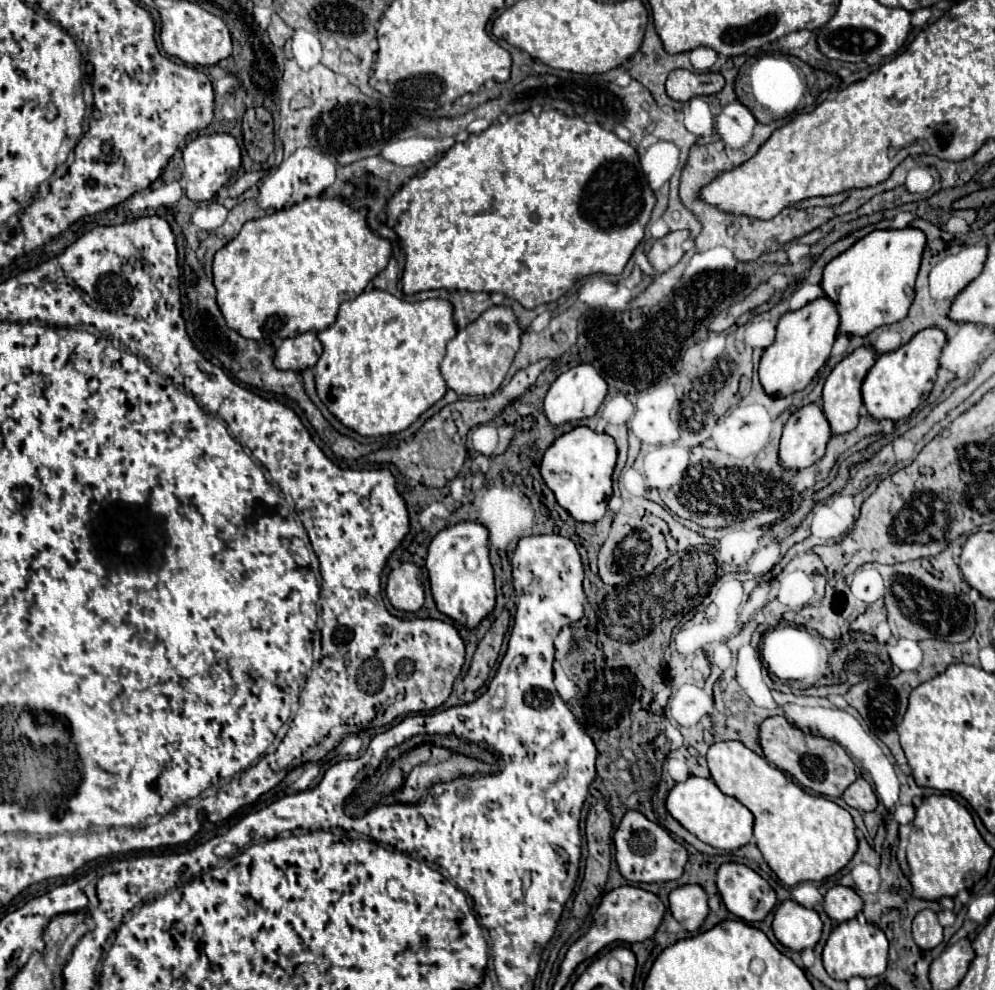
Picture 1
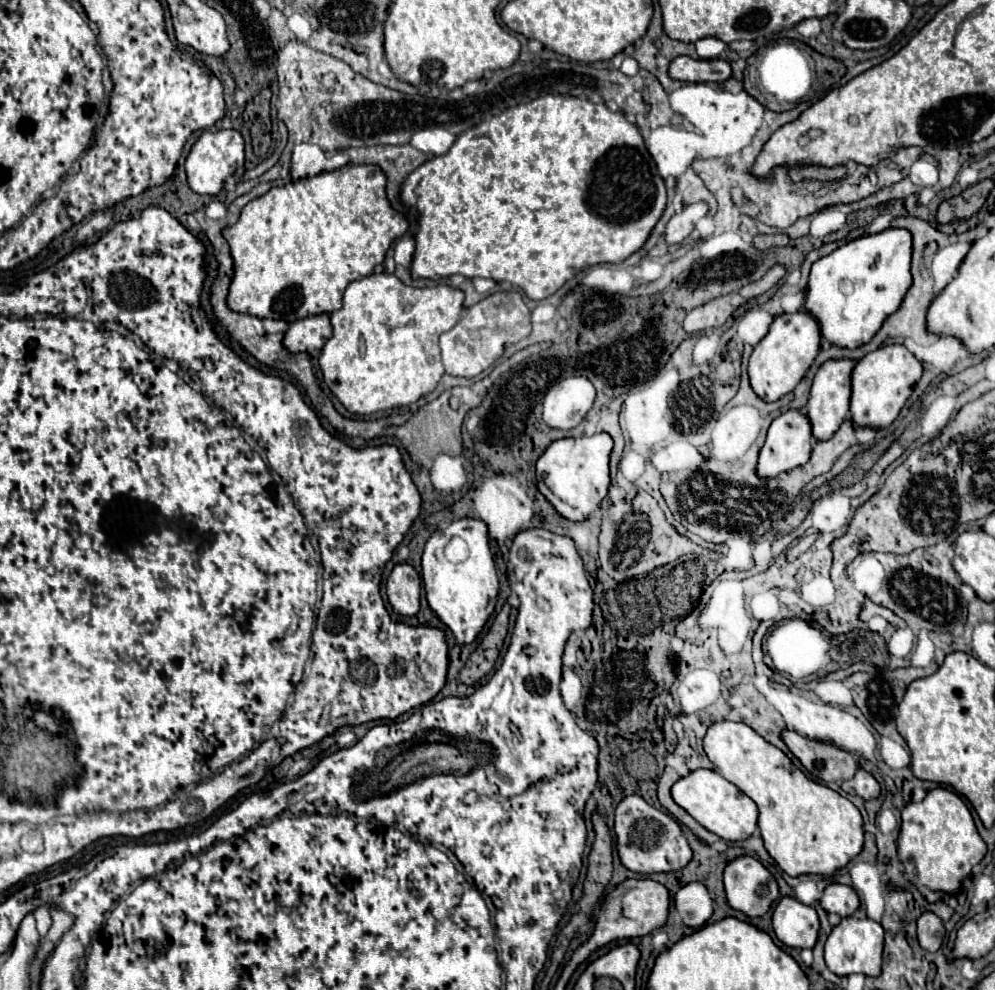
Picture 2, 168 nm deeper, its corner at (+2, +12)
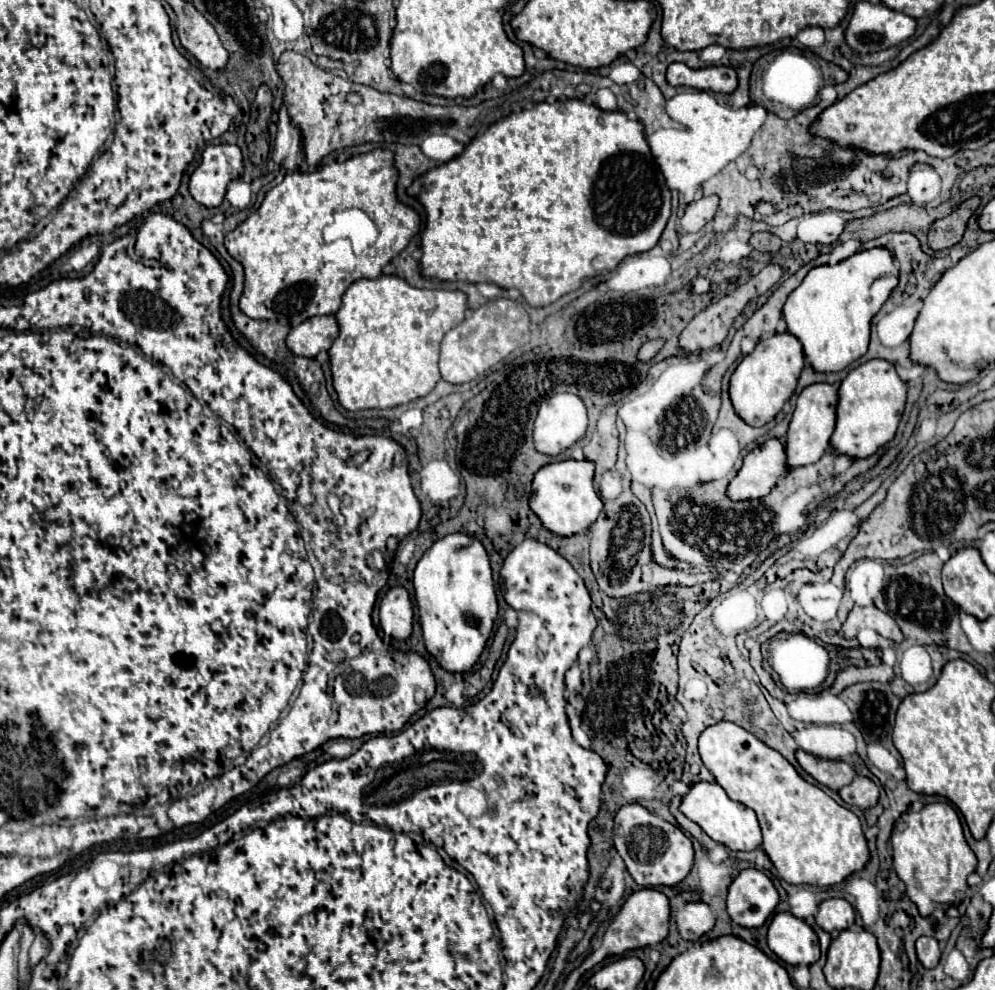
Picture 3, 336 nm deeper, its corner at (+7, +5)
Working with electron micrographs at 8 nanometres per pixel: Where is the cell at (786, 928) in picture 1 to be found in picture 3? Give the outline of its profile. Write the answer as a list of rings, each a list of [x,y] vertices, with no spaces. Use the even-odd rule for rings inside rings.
[[[789,912],[775,914],[775,918],[769,924],[767,940],[769,940],[771,952],[775,952],[785,964],[791,964],[791,966],[811,966],[813,962],[819,960],[819,940],[817,940],[817,934],[811,930],[811,926],[807,926],[803,920],[797,920]]]

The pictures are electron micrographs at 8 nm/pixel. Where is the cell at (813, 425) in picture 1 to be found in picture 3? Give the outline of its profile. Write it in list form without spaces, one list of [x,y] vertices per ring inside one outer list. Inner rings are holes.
[[[769,438],[765,444],[751,450],[737,476],[729,482],[725,494],[733,502],[745,500],[759,500],[771,492],[777,484],[777,478],[787,474],[787,460],[785,460],[785,446]]]

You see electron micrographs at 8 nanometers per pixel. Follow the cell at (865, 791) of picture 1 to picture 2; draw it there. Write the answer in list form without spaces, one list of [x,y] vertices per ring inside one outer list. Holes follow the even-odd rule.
[[[858,769],[856,775],[848,781],[842,783],[842,789],[848,795],[860,795],[862,799],[874,799],[880,795],[880,785],[878,781],[864,769]]]

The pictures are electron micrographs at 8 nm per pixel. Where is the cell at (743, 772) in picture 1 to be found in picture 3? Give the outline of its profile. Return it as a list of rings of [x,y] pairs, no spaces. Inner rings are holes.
[[[717,722],[715,726],[709,726],[699,736],[699,754],[705,766],[713,772],[717,784],[727,792],[727,796],[735,802],[749,806],[757,814],[763,830],[763,850],[767,852],[785,882],[825,888],[843,882],[853,872],[863,870],[869,862],[869,848],[859,818],[849,808],[839,806],[821,788],[803,780],[777,750],[763,744],[745,728],[733,722]]]

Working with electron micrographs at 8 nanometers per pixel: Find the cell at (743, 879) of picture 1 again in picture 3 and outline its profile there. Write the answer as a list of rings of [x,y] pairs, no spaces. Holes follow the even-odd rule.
[[[755,868],[741,870],[729,886],[727,912],[743,928],[759,928],[775,912],[779,894],[773,882]]]

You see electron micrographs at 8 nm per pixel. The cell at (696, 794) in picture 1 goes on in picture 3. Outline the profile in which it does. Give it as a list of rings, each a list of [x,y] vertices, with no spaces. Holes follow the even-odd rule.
[[[699,782],[695,784],[689,794],[681,802],[681,812],[697,822],[715,842],[727,846],[729,850],[755,850],[761,846],[761,828],[757,822],[757,816],[751,808],[733,802],[725,790],[719,784],[711,782]]]

